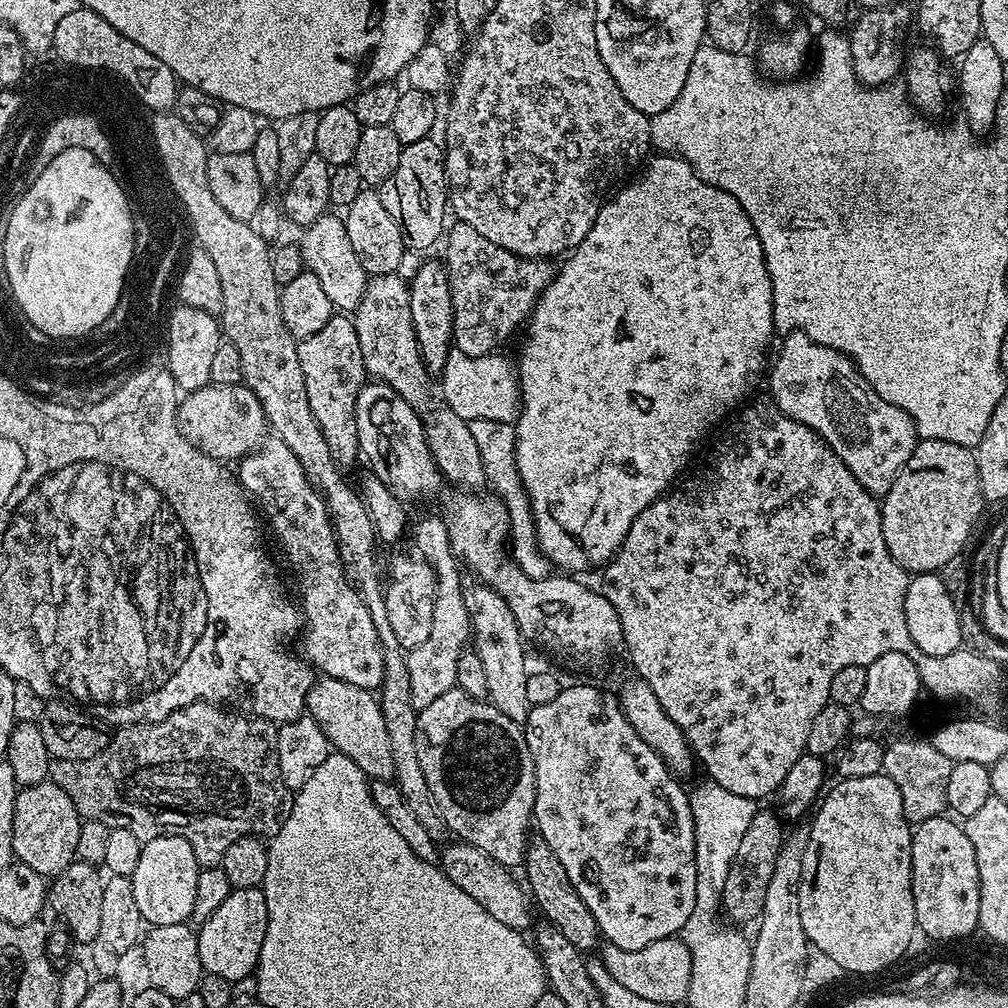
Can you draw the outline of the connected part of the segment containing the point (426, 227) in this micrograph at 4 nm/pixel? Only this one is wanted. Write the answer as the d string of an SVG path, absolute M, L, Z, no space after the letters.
M429 138L403 145L394 174L378 188L382 206L386 206L390 218L398 222L409 249L432 248L439 240L441 243L446 232L444 212L446 216L450 208L450 189L448 175L444 172L444 150L434 141Z

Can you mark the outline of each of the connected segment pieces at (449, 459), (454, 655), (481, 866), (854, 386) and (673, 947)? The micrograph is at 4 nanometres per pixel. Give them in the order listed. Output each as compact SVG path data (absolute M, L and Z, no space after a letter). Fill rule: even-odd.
M400 274L371 277L362 294L362 302L354 313L365 373L379 383L389 384L416 411L416 417L424 423L428 449L432 451L432 456L445 477L465 489L479 489L479 484L485 483L486 477L478 442L474 442L474 434L470 434L469 421L458 418L458 414L454 414L454 410L450 410L450 406L438 398L434 391L433 377L422 362L418 338L414 334L414 322L408 305L410 284L402 277Z
M443 515L428 516L425 520L415 521L416 544L419 555L431 564L436 572L436 597L434 598L434 622L430 629L430 638L422 646L407 653L410 676L410 694L412 705L417 710L430 706L434 698L446 694L456 687L456 667L458 658L470 644L471 622L468 620L466 605L461 588L462 575L458 560L448 546L448 531ZM456 566L458 569L456 569Z
M463 842L452 843L456 844L446 845L438 856L438 867L444 876L450 878L450 882L454 882L458 890L466 890L466 894L470 894L470 898L474 898L474 902L478 902L478 906L482 906L486 914L498 918L498 922L517 930L524 930L528 923L531 925L534 908L521 881L519 880L519 884L509 869L491 860L482 850L478 850L478 846L470 846Z
M799 330L789 331L785 336L788 337L780 348L780 357L777 358L772 373L771 368L767 373L768 388L772 391L771 403L782 409L790 418L810 426L810 430L821 436L830 446L830 450L834 450L834 454L838 454L838 458L846 462L850 474L854 474L854 478L862 482L870 495L883 498L890 486L894 486L894 478L916 449L918 437L915 422L910 418L910 414L906 414L906 410L883 400L856 369L852 357L845 352L839 352L828 344L814 342Z
M681 937L659 939L632 951L622 950L620 946L606 940L599 945L598 959L622 986L642 998L672 1006L676 1002L683 1003L688 997L693 960Z

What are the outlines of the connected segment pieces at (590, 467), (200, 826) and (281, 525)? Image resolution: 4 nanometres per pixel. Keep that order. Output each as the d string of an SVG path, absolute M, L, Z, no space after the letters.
M654 156L647 161L649 164L644 176L638 177L637 180L629 179L619 189L620 193L617 191L611 198L605 199L598 218L594 218L590 234L586 234L580 245L572 249L565 259L569 260L558 268L536 307L532 309L532 314L526 321L528 337L520 348L518 375L522 403L520 415L514 424L516 465L520 471L520 480L524 484L524 493L532 507L536 540L551 564L568 574L580 574L576 572L584 572L587 568L603 569L616 555L630 526L634 526L634 518L638 518L638 514L642 514L646 506L650 506L654 500L659 500L677 483L676 475L687 466L696 443L728 411L731 413L745 399L743 396L751 390L752 383L760 376L760 371L762 376L765 371L764 359L768 356L768 343L772 340L772 332L774 333L770 274L762 242L746 210L742 210L742 206L730 194L707 184L692 169L690 162L680 156Z
M199 702L171 712L166 718L162 718L153 724L126 724L117 727L109 735L108 744L94 758L85 760L53 760L48 761L48 774L51 783L58 785L74 802L78 814L86 820L106 822L108 828L121 828L130 830L140 841L153 840L159 836L181 836L190 842L190 850L194 850L194 858L201 868L214 868L220 865L230 842L234 842L243 836L258 836L271 838L278 834L284 817L292 808L290 789L282 782L282 774L278 766L278 738L276 737L277 725L270 720L264 720L261 716L241 714L235 710L229 710L224 706L214 704L201 704Z
M272 434L265 439L259 448L249 452L239 461L238 479L240 487L258 505L259 511L268 515L268 524L288 559L288 568L296 575L300 588L304 591L302 603L302 635L299 637L303 659L317 673L329 676L342 682L350 682L350 686L376 690L383 682L383 650L378 640L374 622L370 622L370 610L362 602L359 592L352 587L344 575L344 564L340 560L340 551L336 545L336 531L332 529L332 518L328 515L328 507L316 487L309 482L302 470L302 462L294 458L290 446L282 442L279 436Z

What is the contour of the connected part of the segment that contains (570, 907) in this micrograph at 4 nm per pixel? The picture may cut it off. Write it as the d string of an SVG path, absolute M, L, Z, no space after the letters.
M538 834L531 837L524 855L522 870L526 872L528 880L527 884L525 878L526 888L539 915L541 912L544 915L541 917L547 923L562 930L566 942L573 944L581 954L588 954L592 947L593 951L601 939L600 927L594 922L594 914L590 914L586 902L582 902L582 898L578 894L578 890L574 890L570 877L566 875L566 869L562 866L562 862L558 862L558 854L554 854L554 850L550 850L548 843Z

